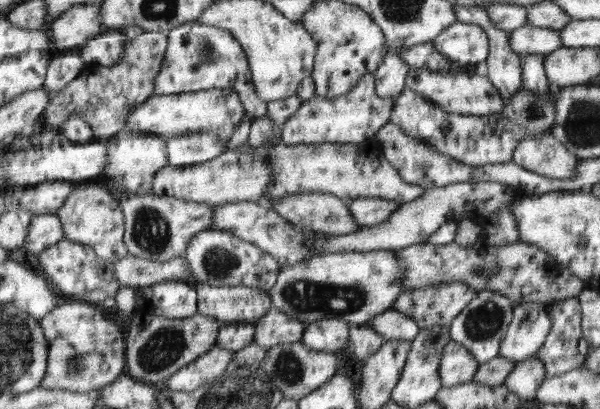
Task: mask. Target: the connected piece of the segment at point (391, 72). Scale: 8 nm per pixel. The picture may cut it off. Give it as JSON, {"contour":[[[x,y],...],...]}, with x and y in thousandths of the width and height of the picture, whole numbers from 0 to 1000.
{"contour":[[[667,122],[648,125],[623,174],[627,222],[638,242],[660,242],[675,218],[675,196],[685,164],[668,142]]]}

